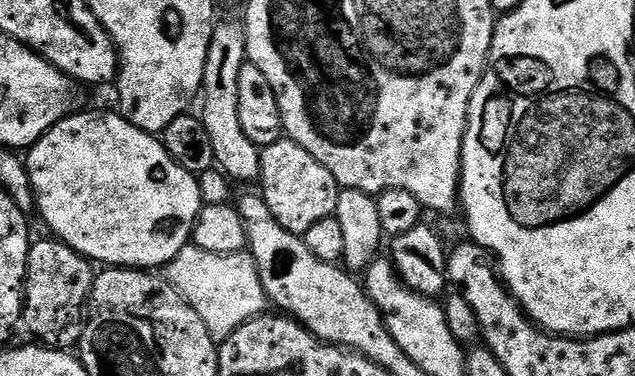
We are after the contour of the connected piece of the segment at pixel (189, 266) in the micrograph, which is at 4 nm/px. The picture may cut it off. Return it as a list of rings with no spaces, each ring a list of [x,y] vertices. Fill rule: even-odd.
[[[190,244],[184,246],[179,252],[179,256],[175,256],[167,263],[163,274],[179,292],[179,296],[183,296],[183,300],[187,300],[187,304],[191,304],[191,308],[195,308],[195,312],[199,312],[199,320],[203,320],[203,324],[207,324],[207,332],[211,332],[213,341],[218,344],[225,342],[227,336],[231,336],[231,332],[235,332],[235,328],[247,324],[247,320],[258,318],[261,314],[266,313],[267,307],[270,305],[269,297],[265,295],[263,288],[263,280],[259,280],[259,268],[255,264],[252,254],[248,252],[216,254]]]

